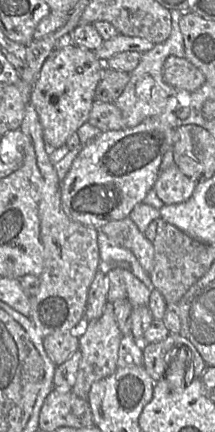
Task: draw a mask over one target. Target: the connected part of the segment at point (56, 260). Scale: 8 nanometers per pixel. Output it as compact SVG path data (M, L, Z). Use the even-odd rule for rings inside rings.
M30 102L20 126L24 135L22 168L37 191L40 220L40 241L43 246L44 267L37 294L30 297L30 319L41 337L67 333L83 319L90 285L100 269L98 230L72 221L63 211L60 198L61 181L50 160L50 148L43 136L42 126Z

